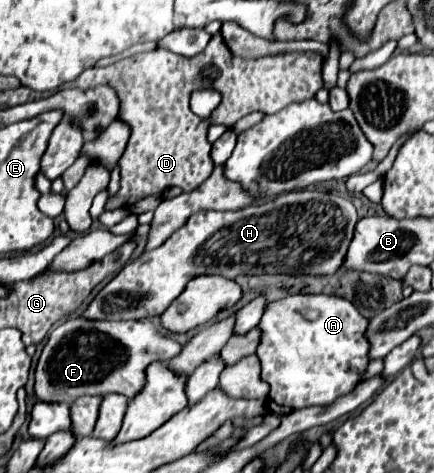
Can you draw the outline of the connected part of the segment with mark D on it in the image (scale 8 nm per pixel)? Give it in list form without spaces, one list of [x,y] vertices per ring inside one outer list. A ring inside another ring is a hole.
[[[212,21],[206,27],[214,36],[201,55],[184,57],[154,49],[120,59],[108,67],[90,67],[78,79],[62,85],[78,89],[108,85],[120,99],[118,119],[130,127],[130,139],[118,161],[122,179],[118,193],[106,203],[108,211],[132,207],[140,199],[162,193],[168,187],[180,187],[184,193],[198,189],[214,169],[210,157],[212,145],[208,141],[210,125],[222,123],[234,127],[240,117],[252,111],[262,111],[266,115],[276,113],[286,105],[312,99],[322,87],[322,57],[318,53],[288,53],[244,60],[232,55],[223,37],[216,35],[222,27],[220,21]],[[200,89],[214,89],[222,95],[220,105],[206,119],[194,115],[190,109],[190,95]]]

